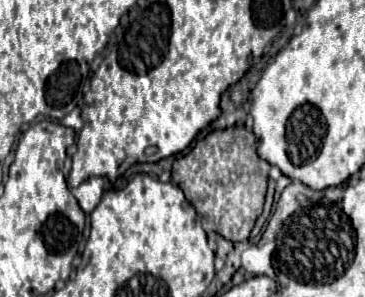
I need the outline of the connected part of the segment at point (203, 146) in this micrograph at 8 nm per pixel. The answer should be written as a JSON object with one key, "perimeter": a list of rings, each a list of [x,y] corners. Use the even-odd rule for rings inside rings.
{"perimeter":[[[231,128],[223,132],[211,132],[199,140],[187,156],[177,158],[171,180],[183,188],[197,214],[213,224],[217,234],[231,242],[245,242],[255,226],[255,220],[263,212],[267,174],[269,164],[257,156],[253,132],[245,128]]]}

